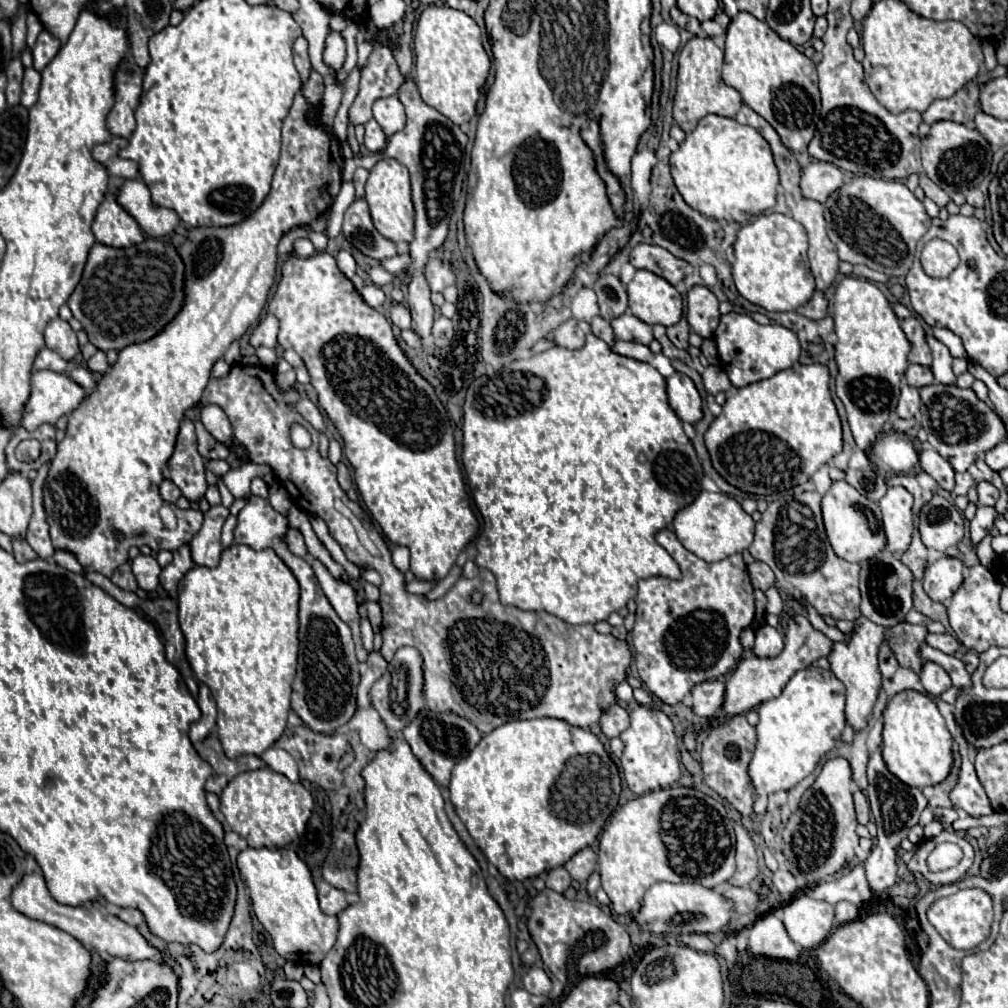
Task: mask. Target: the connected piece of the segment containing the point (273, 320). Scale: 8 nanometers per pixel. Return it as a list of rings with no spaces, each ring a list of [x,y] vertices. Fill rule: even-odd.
[[[265,315],[259,325],[251,331],[251,337],[249,337],[249,343],[257,349],[261,345],[265,347],[277,347],[277,329],[279,329],[279,323],[277,323],[277,317],[275,315]]]

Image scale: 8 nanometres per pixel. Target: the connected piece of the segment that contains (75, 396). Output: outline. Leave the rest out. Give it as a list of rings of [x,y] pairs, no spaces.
[[[33,371],[31,397],[25,405],[21,427],[35,431],[43,423],[55,425],[59,417],[77,409],[85,397],[85,389],[77,385],[67,373]]]

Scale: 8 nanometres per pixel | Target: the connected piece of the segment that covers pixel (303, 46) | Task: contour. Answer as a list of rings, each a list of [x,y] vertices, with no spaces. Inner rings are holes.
[[[299,37],[293,45],[293,59],[295,59],[295,67],[297,67],[299,75],[303,77],[303,81],[307,81],[311,63],[309,63],[309,55],[307,55],[307,41],[303,37]]]

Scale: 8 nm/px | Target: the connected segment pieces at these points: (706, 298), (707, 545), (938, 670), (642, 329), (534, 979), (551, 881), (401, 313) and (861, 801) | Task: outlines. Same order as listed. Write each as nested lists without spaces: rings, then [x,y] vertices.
[[[695,285],[687,295],[687,321],[703,339],[711,337],[719,323],[719,301],[703,285]]]
[[[703,491],[689,507],[681,509],[673,521],[675,535],[683,547],[705,561],[721,561],[733,553],[745,551],[753,541],[755,521],[743,511],[743,507],[729,495]]]
[[[927,661],[921,671],[921,683],[929,695],[941,695],[951,687],[951,677],[941,665]]]
[[[629,311],[621,317],[617,317],[615,321],[611,321],[611,327],[619,341],[635,341],[635,343],[643,343],[643,345],[649,345],[653,341],[651,325],[637,319]]]
[[[531,967],[523,977],[523,985],[533,995],[547,995],[551,991],[551,979],[541,967]]]
[[[555,867],[547,873],[547,879],[545,879],[547,887],[557,891],[557,893],[563,893],[569,885],[571,885],[571,875],[567,873],[565,867]]]
[[[397,303],[393,309],[391,309],[391,321],[393,325],[397,325],[399,329],[409,329],[411,327],[411,315],[409,315],[409,309],[401,303]]]
[[[857,789],[857,791],[853,793],[853,799],[855,799],[857,821],[859,821],[861,825],[867,825],[867,823],[869,823],[869,819],[871,819],[871,809],[869,809],[869,801],[867,801],[867,797]]]

